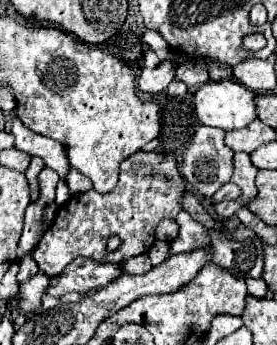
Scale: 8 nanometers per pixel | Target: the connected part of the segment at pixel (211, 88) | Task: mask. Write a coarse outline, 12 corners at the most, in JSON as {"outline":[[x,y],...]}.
{"outline":[[239,81],[195,93],[203,125],[241,129],[257,119],[255,93]]}

